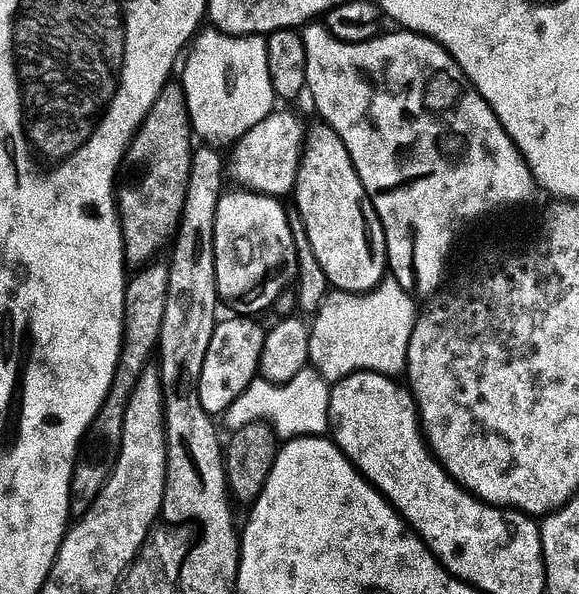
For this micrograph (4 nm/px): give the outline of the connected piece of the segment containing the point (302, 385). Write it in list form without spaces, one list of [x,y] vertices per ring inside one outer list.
[[[307,366],[289,384],[275,387],[263,380],[247,383],[244,390],[237,393],[230,408],[235,427],[261,425],[269,422],[279,441],[285,442],[300,436],[325,437],[332,428],[332,405],[330,402],[331,385],[313,367]]]

